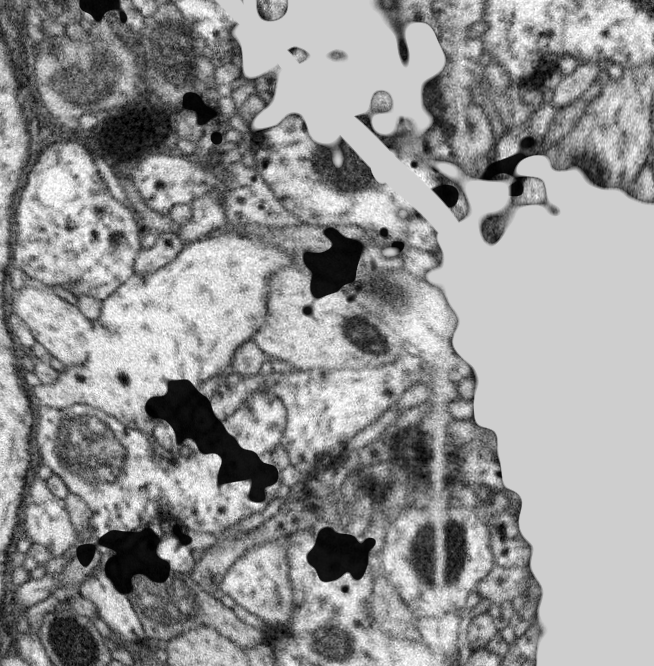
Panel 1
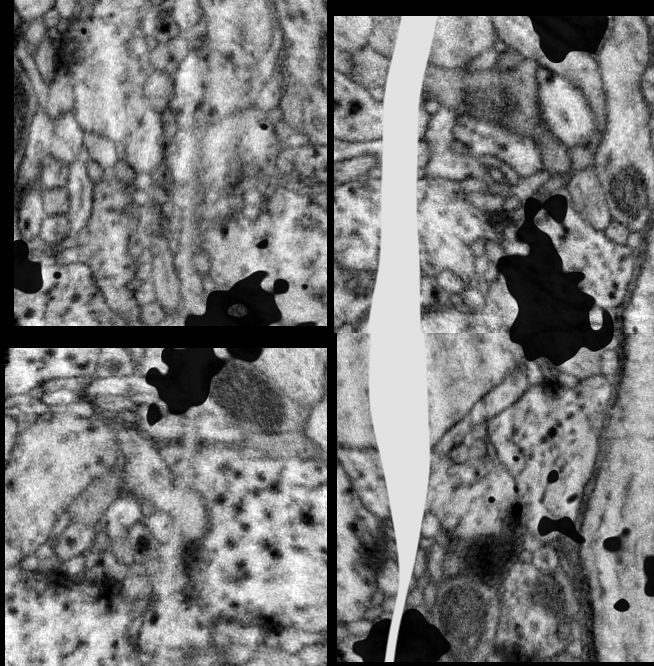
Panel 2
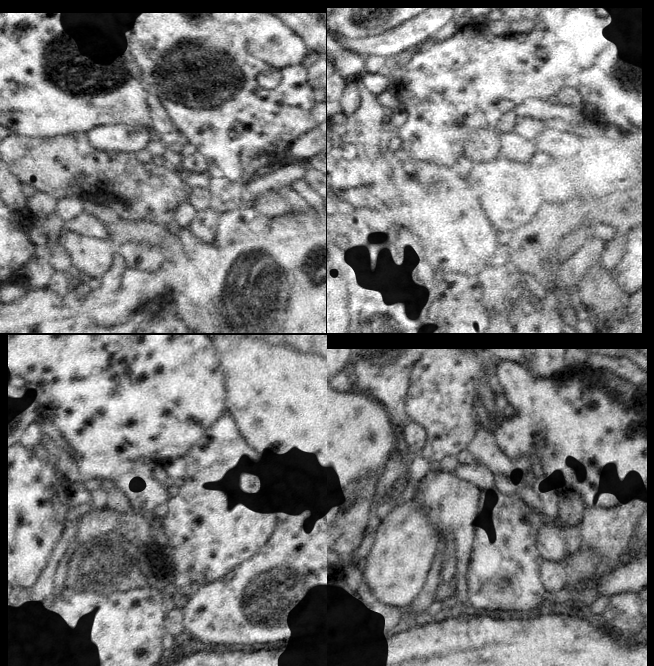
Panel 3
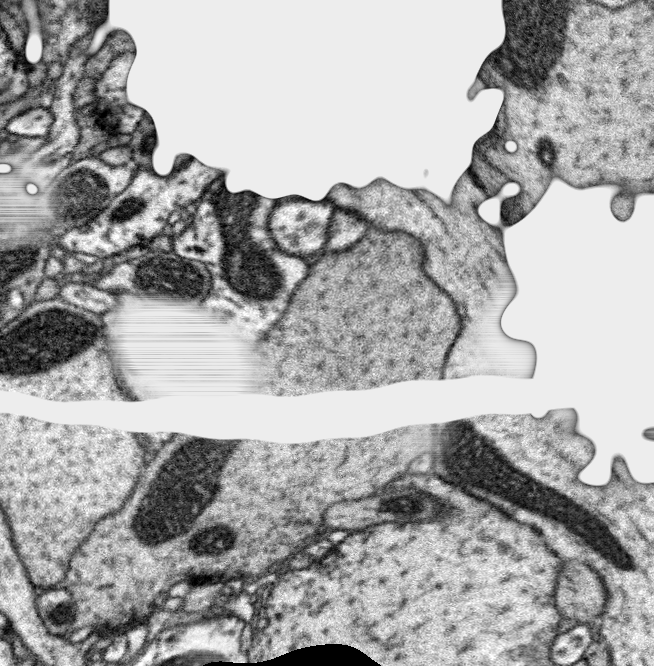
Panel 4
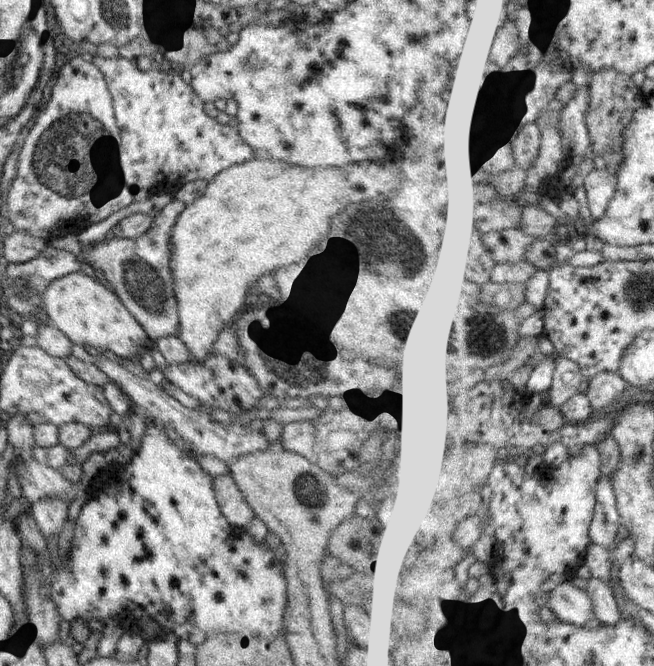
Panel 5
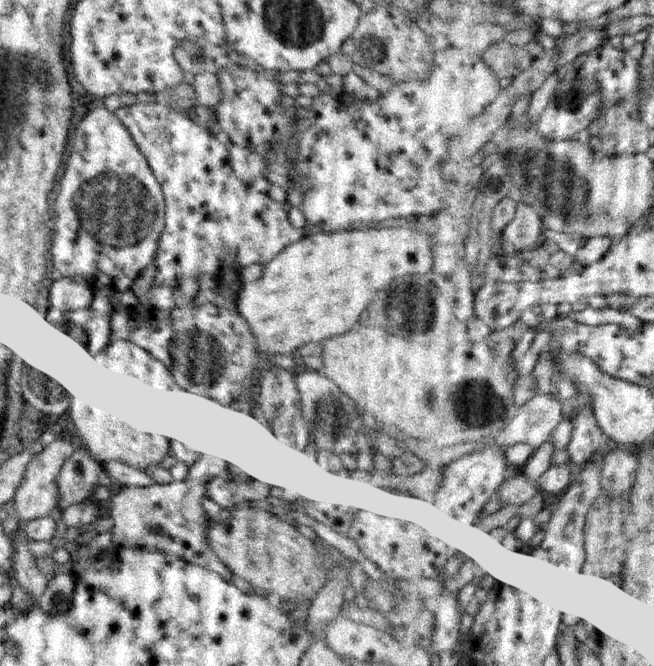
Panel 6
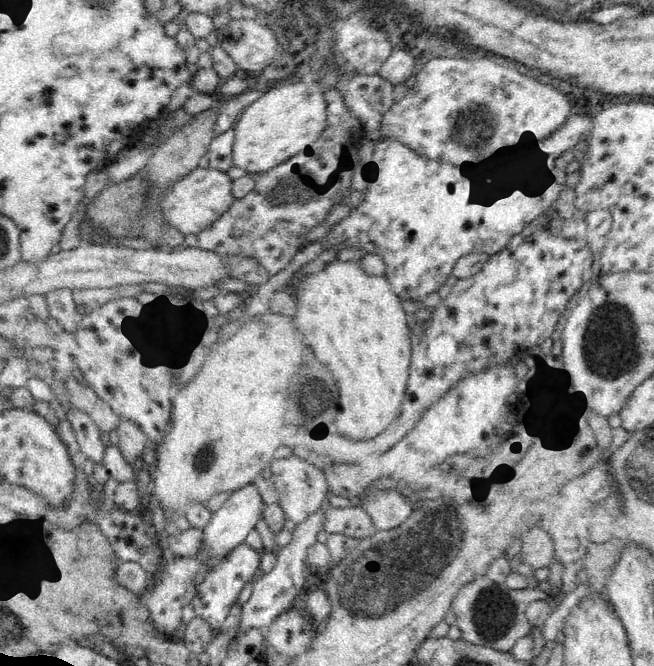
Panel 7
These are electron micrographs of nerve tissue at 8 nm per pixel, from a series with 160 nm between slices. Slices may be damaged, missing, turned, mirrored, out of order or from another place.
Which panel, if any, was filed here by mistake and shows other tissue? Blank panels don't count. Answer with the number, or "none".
4

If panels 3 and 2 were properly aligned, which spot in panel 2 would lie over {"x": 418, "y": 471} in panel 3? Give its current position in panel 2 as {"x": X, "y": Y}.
{"x": 482, "y": 300}

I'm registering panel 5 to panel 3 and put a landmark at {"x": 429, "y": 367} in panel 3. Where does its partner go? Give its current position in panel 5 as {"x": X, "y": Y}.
{"x": 247, "y": 393}

